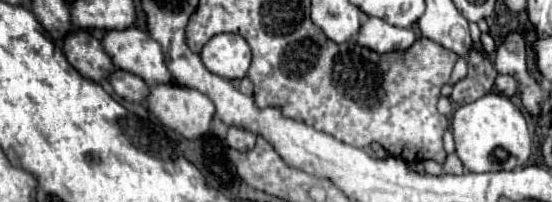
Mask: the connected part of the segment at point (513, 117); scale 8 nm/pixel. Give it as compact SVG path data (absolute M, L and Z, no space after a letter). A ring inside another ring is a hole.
M497 91L485 93L481 99L461 105L451 119L455 137L455 151L467 171L511 171L525 165L531 155L531 133L523 111L507 97Z

